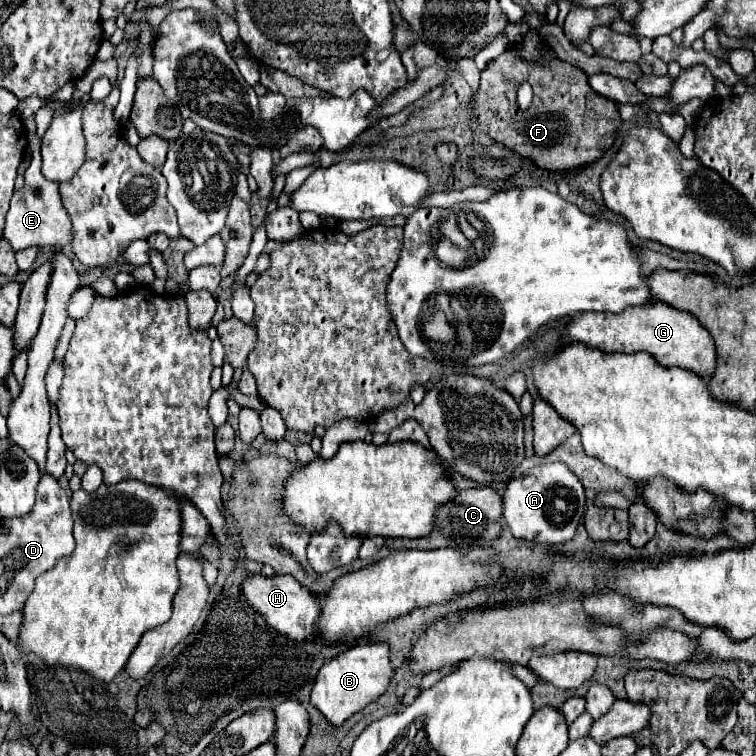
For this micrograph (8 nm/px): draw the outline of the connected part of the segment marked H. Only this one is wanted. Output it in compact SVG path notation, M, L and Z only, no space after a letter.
M249 574L241 584L241 596L257 614L265 616L267 624L275 628L279 634L291 640L307 640L315 636L315 620L319 618L321 604L293 576L269 578L263 574Z

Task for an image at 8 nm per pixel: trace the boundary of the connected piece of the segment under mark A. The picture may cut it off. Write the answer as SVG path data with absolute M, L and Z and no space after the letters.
M541 464L507 484L503 492L503 518L515 538L561 544L573 538L577 524L585 512L585 504L585 488L565 464Z

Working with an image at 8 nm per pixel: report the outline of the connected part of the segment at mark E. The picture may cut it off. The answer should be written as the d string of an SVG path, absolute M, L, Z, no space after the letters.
M34 133L28 134L28 152L31 155L31 166L25 172L25 186L21 188L21 198L11 200L11 208L5 218L3 238L11 244L13 250L23 250L27 246L65 246L71 244L71 224L63 208L59 184L47 180L41 174L42 159L40 154L41 139Z

